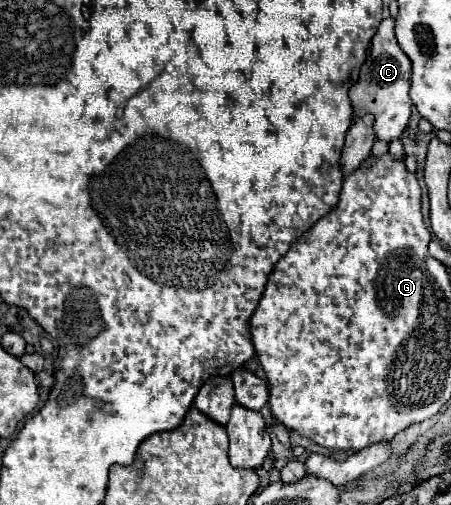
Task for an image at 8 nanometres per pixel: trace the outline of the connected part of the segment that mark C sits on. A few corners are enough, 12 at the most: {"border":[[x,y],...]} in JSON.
{"border":[[391,17],[349,91],[355,117],[373,113],[377,139],[409,123],[411,61]]}

